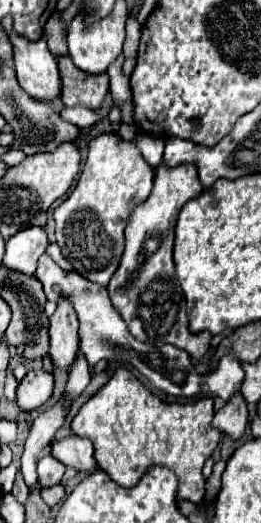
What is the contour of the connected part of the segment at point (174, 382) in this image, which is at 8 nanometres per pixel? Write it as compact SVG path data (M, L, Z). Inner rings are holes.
M43 254L37 266L37 278L41 280L45 294L49 300L59 300L59 294L69 298L75 306L75 312L79 316L79 346L85 352L89 364L97 364L99 360L107 358L107 360L117 360L123 358L127 360L127 364L135 366L147 380L151 380L155 384L155 388L171 394L171 396L195 396L195 394L211 394L211 396L219 396L221 400L229 400L239 388L241 388L241 378L243 378L243 370L241 364L237 362L237 358L233 356L223 356L215 368L215 372L211 374L199 374L191 362L191 356L171 344L165 346L151 346L145 342L139 342L131 336L131 332L127 330L127 324L123 322L123 318L119 316L119 312L113 308L109 294L103 286L93 284L85 278L81 278L81 274L77 272L63 272L49 254Z

